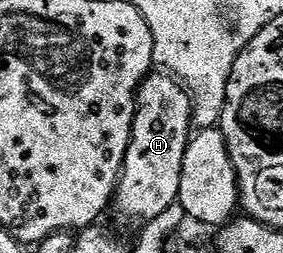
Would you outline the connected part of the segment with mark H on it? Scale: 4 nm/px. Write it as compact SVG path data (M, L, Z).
M151 73L137 91L136 113L113 211L121 219L144 223L166 212L181 193L182 163L191 135L192 98L170 74Z

